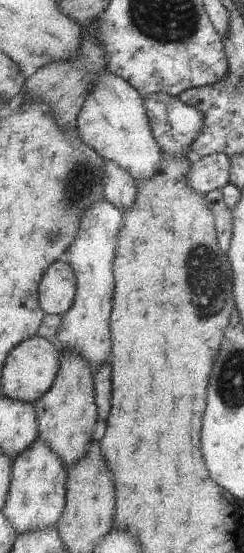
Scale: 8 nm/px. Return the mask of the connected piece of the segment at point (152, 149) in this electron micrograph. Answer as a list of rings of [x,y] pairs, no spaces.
[[[109,71],[101,74],[87,94],[76,131],[80,140],[94,148],[101,157],[117,160],[117,164],[123,164],[135,178],[155,175],[161,158],[164,158],[152,131],[144,96],[129,81]]]

